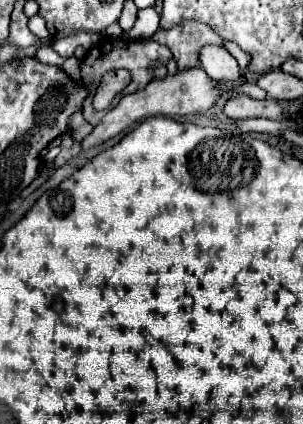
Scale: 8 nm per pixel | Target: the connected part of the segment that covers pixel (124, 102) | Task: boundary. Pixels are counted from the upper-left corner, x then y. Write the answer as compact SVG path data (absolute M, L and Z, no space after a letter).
M201 66L197 68L187 68L187 70L179 70L175 74L167 74L165 78L153 78L153 82L149 82L143 90L123 96L119 100L119 104L115 108L111 108L105 118L93 128L93 132L83 140L83 148L93 148L113 136L117 136L119 132L143 122L145 118L151 116L185 116L185 114L195 114L195 112L205 112L209 110L219 98L221 98L223 90L221 84L215 82L213 78L207 76L207 72L203 72Z

